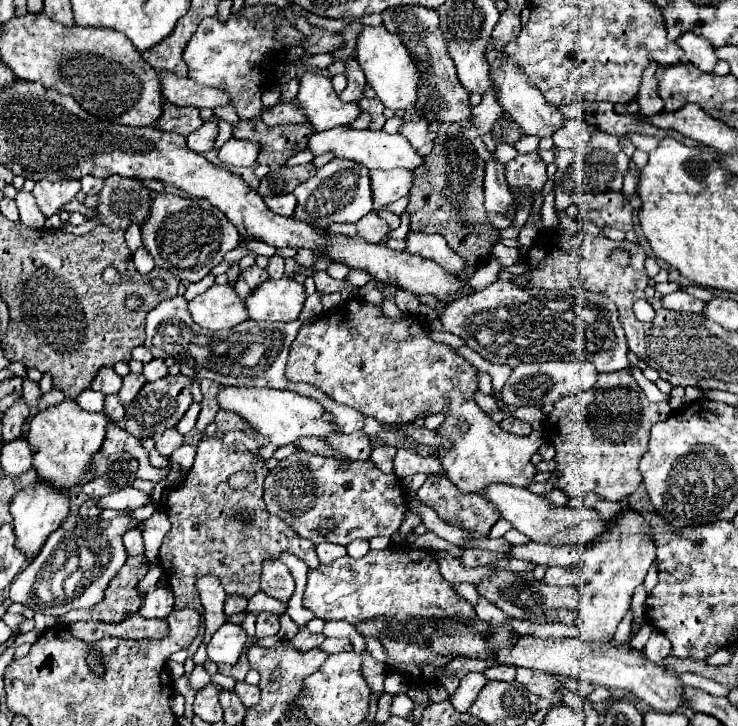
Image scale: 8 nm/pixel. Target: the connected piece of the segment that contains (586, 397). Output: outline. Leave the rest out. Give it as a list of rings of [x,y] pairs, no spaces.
[[[628,370],[598,374],[598,380],[590,390],[584,390],[576,396],[558,400],[554,404],[554,410],[548,414],[546,426],[544,426],[546,438],[556,448],[554,460],[558,462],[556,472],[560,476],[558,484],[556,484],[558,490],[562,490],[566,494],[566,498],[574,498],[574,496],[580,496],[580,494],[592,490],[612,502],[620,502],[620,500],[628,498],[630,494],[634,494],[642,482],[638,464],[640,464],[644,452],[648,452],[650,428],[656,422],[666,420],[670,414],[672,414],[672,408],[668,406],[668,402],[666,400],[658,402],[658,404],[650,402]]]

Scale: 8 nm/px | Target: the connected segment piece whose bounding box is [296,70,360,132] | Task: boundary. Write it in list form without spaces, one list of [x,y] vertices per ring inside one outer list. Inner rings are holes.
[[[306,70],[302,74],[296,98],[300,100],[306,118],[318,132],[336,126],[350,126],[360,116],[358,104],[342,102],[334,92],[330,78],[320,72]]]

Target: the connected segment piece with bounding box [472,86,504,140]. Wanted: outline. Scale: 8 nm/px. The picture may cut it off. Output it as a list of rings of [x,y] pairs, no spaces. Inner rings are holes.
[[[494,86],[488,88],[488,92],[482,94],[482,102],[478,106],[472,108],[472,122],[474,126],[478,126],[482,130],[482,140],[484,136],[490,136],[492,128],[494,128],[494,122],[502,116],[502,108],[496,100],[496,90]]]

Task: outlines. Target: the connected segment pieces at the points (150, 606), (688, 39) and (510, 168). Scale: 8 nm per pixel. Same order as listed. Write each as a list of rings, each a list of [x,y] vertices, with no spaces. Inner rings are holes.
[[[154,588],[152,592],[146,592],[144,606],[140,608],[140,614],[144,618],[168,618],[174,606],[174,594],[170,588]]]
[[[684,32],[684,36],[680,36],[676,44],[684,50],[684,58],[694,66],[698,66],[702,72],[712,72],[712,68],[718,62],[714,46],[708,44],[708,40],[696,36],[694,32]]]
[[[538,152],[518,154],[506,164],[506,180],[512,190],[530,190],[532,196],[536,196],[542,190],[546,178],[546,164],[538,156]]]

